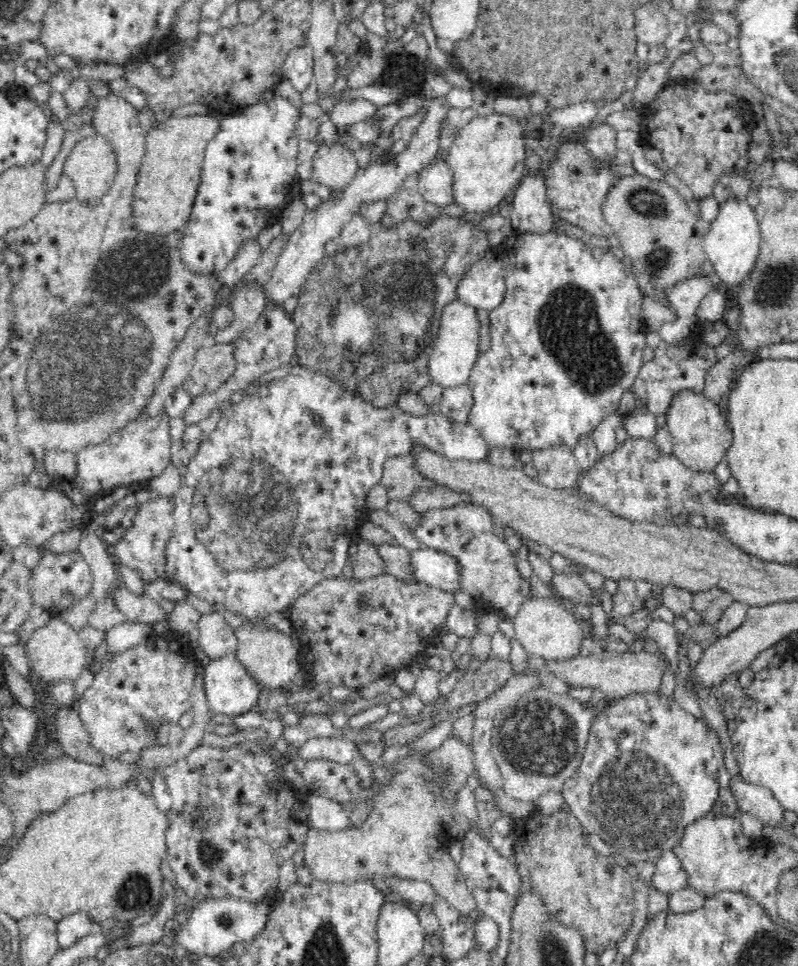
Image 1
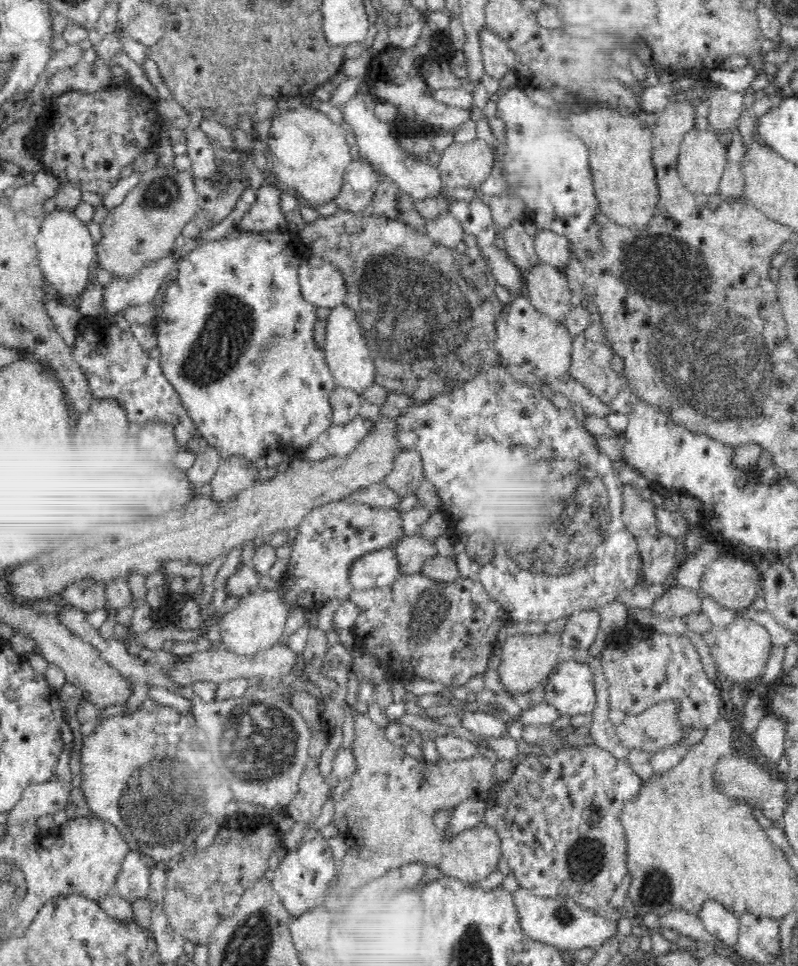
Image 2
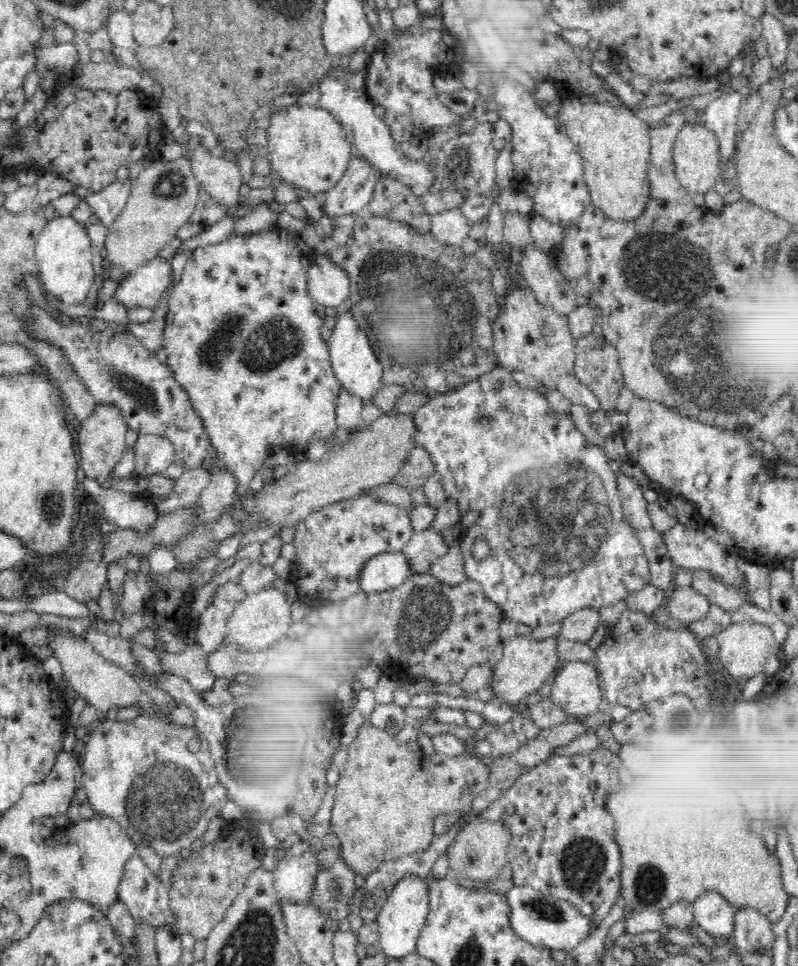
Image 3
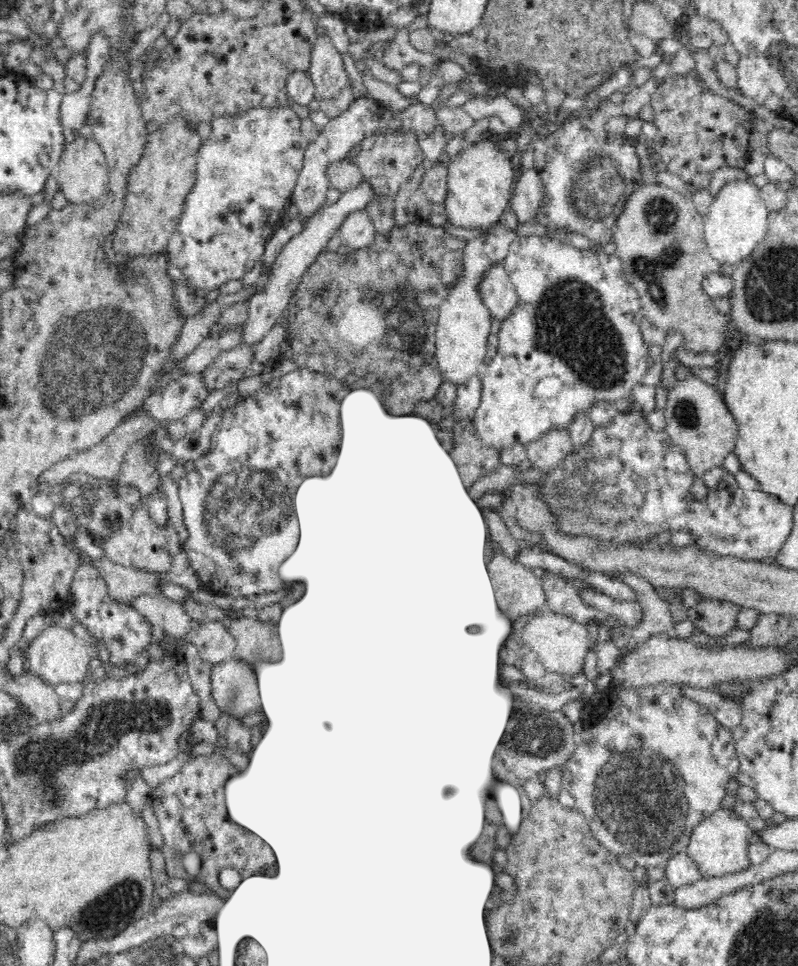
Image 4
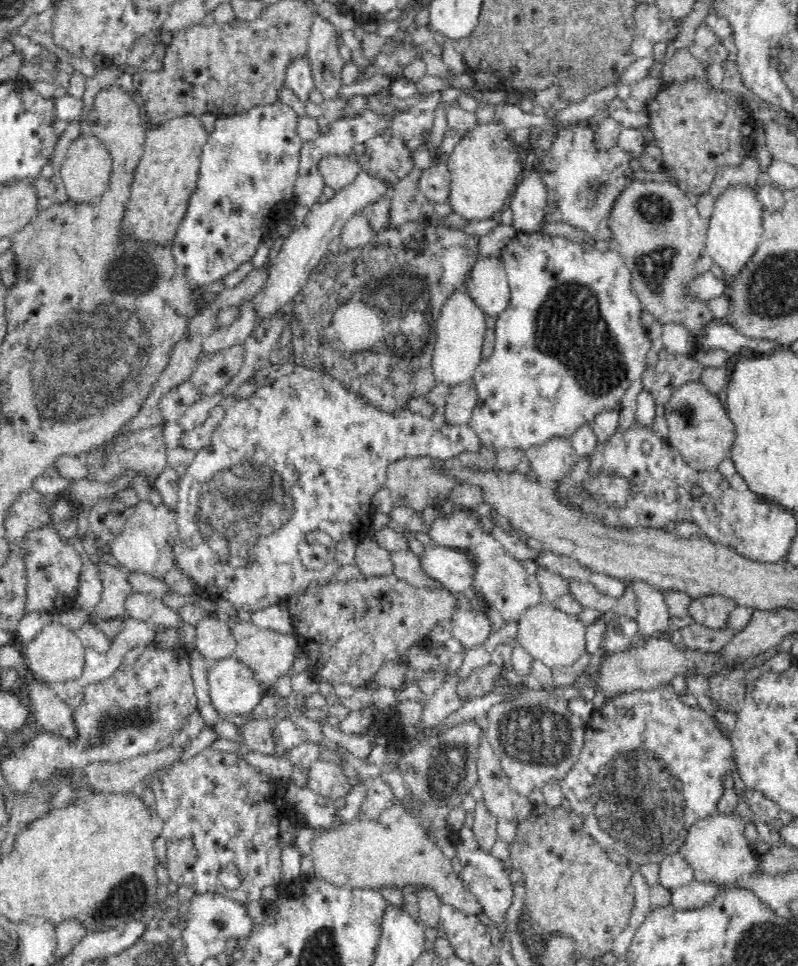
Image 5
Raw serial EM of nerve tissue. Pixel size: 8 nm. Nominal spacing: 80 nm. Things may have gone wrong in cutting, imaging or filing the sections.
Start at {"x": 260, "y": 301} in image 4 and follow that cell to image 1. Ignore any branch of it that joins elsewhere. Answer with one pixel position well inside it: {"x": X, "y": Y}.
{"x": 306, "y": 246}

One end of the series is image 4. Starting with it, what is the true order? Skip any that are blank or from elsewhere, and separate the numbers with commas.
4, 5, 1, 2, 3

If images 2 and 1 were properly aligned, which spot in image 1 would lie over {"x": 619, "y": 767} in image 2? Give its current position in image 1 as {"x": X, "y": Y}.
{"x": 178, "y": 767}

